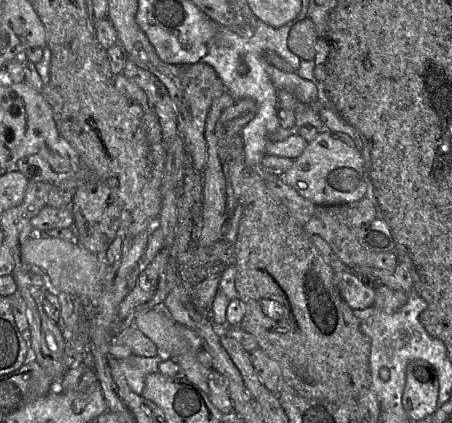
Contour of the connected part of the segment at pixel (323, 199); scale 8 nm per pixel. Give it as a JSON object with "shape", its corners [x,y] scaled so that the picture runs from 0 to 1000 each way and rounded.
{"shape":[[[706,307],[619,421],[699,487],[788,478],[812,452],[805,366],[770,319],[730,307]]]}

